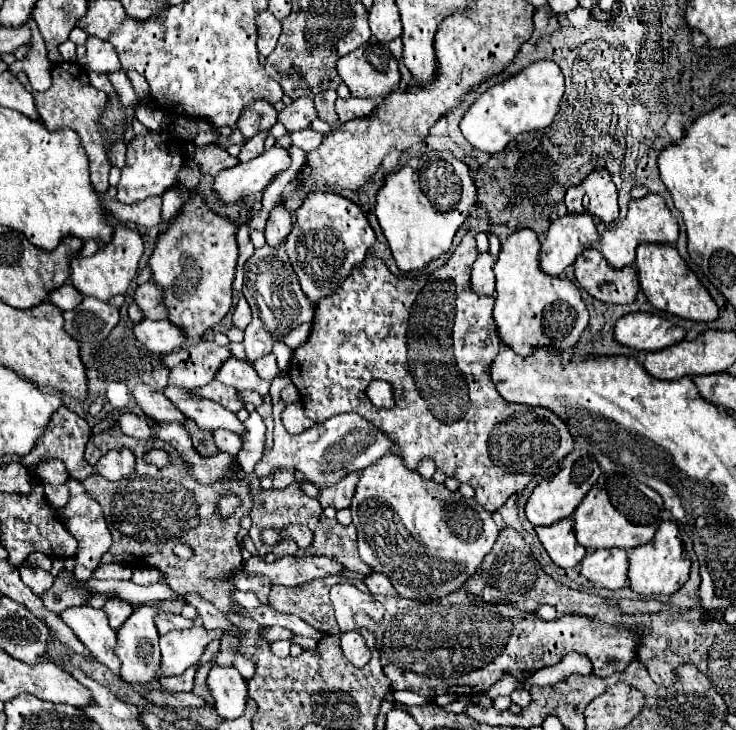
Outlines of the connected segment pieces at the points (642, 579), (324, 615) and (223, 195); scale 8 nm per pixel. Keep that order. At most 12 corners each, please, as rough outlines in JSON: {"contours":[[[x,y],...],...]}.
{"contours":[[[677,522],[629,554],[629,586],[673,594],[689,578]],[[343,576],[293,588],[292,613],[325,634],[337,634],[329,588]],[[273,146],[251,162],[219,172],[213,192],[235,204],[287,170],[287,150]]]}

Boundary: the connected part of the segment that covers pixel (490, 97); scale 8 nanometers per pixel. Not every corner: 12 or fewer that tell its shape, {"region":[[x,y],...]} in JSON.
{"region":[[539,60],[483,92],[459,128],[497,154],[517,134],[547,128],[565,84]]}

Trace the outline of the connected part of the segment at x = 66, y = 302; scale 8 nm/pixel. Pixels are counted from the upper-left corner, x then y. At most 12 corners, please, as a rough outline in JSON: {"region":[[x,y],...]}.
{"region":[[71,284],[55,288],[49,300],[61,310],[73,310],[83,296]]}

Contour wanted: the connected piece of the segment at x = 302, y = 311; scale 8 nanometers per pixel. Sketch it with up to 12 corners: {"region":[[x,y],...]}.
{"region":[[285,248],[245,262],[245,360],[313,320]]}

